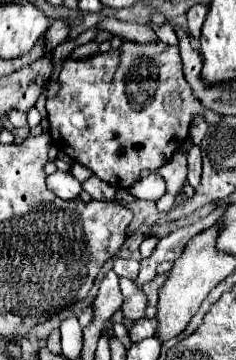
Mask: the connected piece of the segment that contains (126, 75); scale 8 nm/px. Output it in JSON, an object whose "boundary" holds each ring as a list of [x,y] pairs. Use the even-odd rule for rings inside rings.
{"boundary":[[[126,41],[118,53],[118,67],[114,67],[116,51],[110,51],[110,55],[96,53],[86,59],[66,59],[60,73],[62,89],[56,99],[46,101],[46,109],[58,151],[80,161],[116,189],[130,189],[144,169],[156,171],[170,161],[178,145],[188,137],[190,121],[196,113],[210,125],[216,125],[220,115],[206,111],[192,95],[182,75],[178,47]]]}

